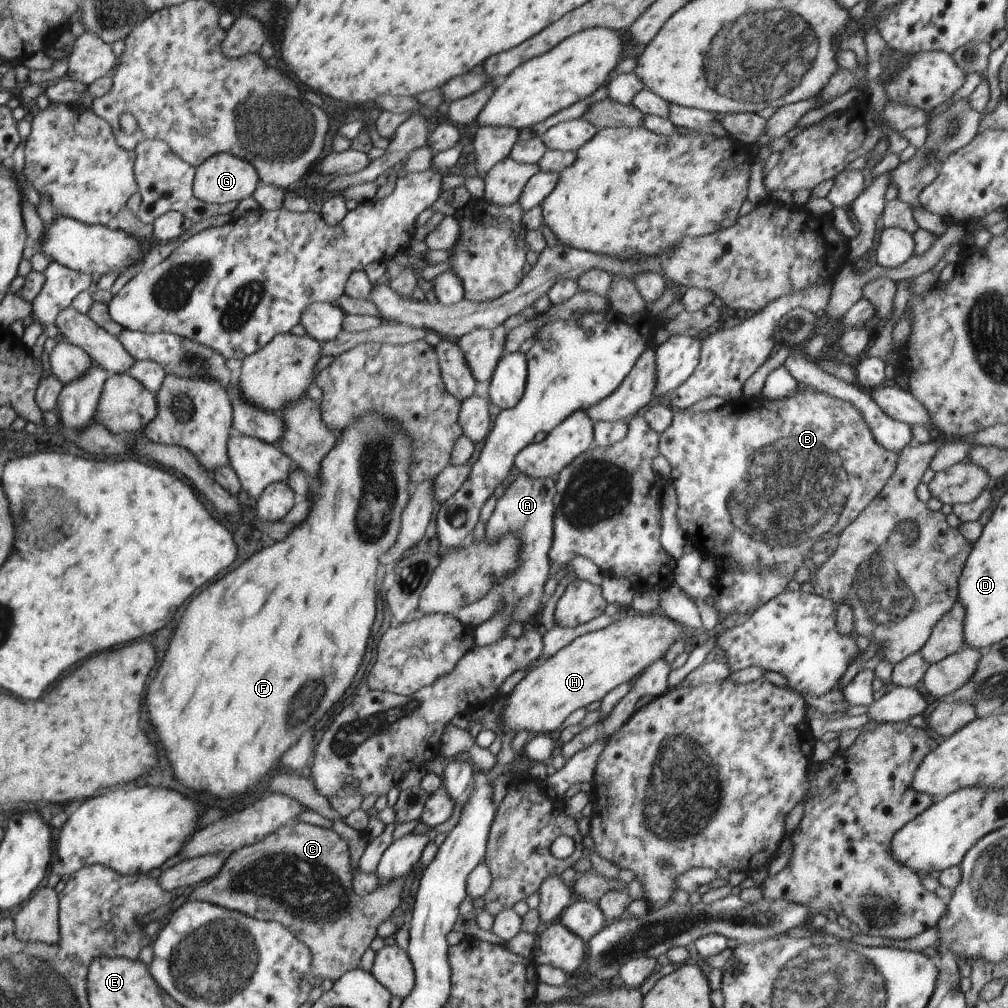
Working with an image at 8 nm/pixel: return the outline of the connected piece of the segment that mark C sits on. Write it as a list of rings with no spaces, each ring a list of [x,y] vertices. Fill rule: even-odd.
[[[299,821],[289,822],[264,840],[229,853],[218,876],[197,884],[187,900],[210,902],[258,920],[280,922],[312,952],[312,974],[316,978],[335,983],[349,970],[361,968],[362,955],[370,949],[378,927],[390,920],[393,911],[400,904],[400,894],[406,880],[406,876],[394,878],[387,886],[360,896],[352,888],[354,873],[358,868],[352,867],[350,861],[348,840],[334,829]]]

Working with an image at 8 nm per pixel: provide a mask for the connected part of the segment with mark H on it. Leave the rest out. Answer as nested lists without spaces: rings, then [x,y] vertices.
[[[621,612],[612,624],[583,634],[555,655],[533,665],[524,680],[518,682],[508,695],[506,708],[498,717],[500,726],[505,732],[528,730],[530,737],[554,732],[574,710],[604,698],[624,682],[635,680],[656,660],[664,659],[664,654],[674,642],[684,641],[693,633],[680,622],[662,615],[658,612]]]

